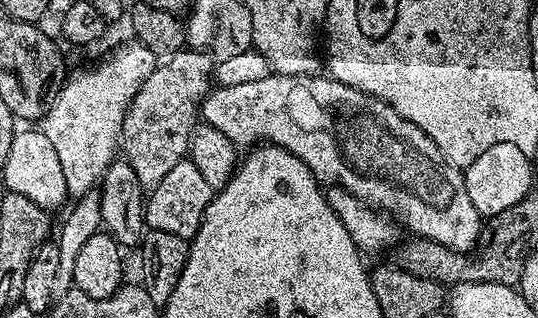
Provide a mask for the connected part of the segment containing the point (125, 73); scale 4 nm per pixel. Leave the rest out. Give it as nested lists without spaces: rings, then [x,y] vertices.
[[[128,40],[110,58],[98,66],[85,70],[68,79],[56,91],[51,105],[39,119],[39,129],[52,143],[63,168],[68,193],[82,196],[92,191],[102,179],[105,170],[119,154],[119,139],[125,110],[131,104],[135,92],[151,76],[159,64],[157,55],[136,40]]]

